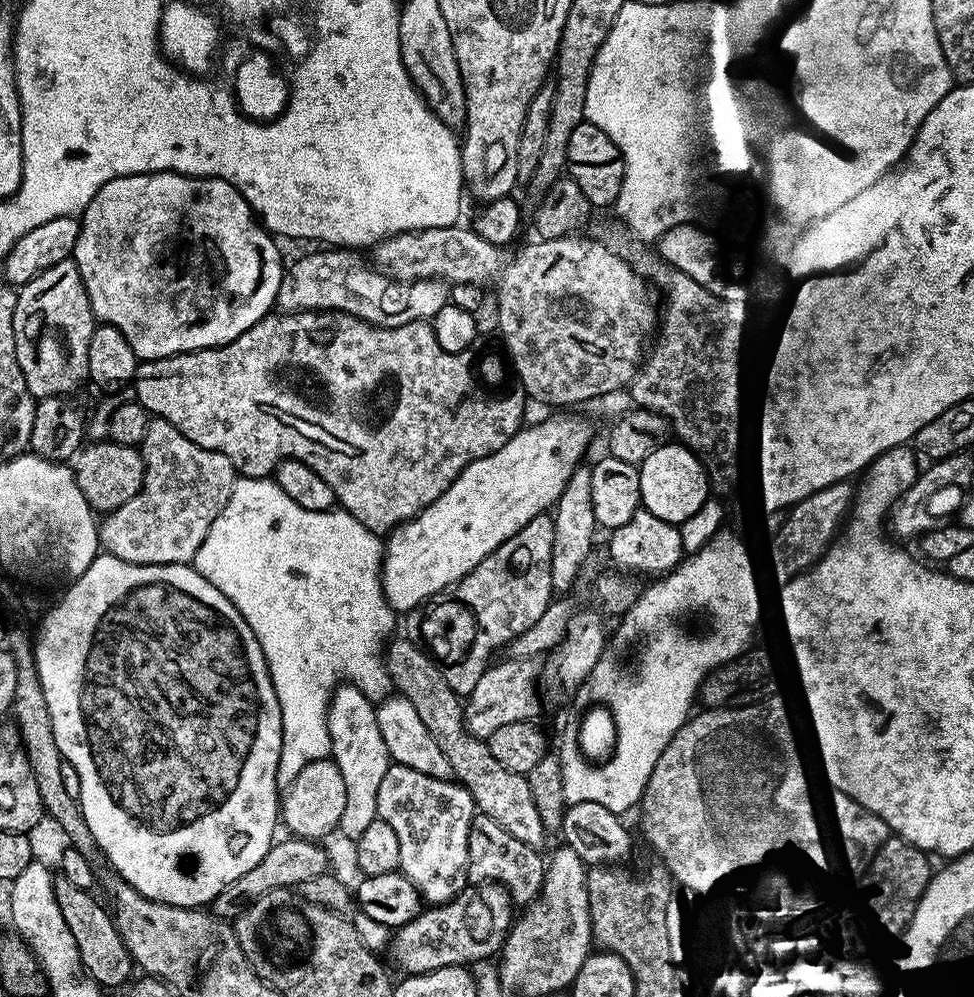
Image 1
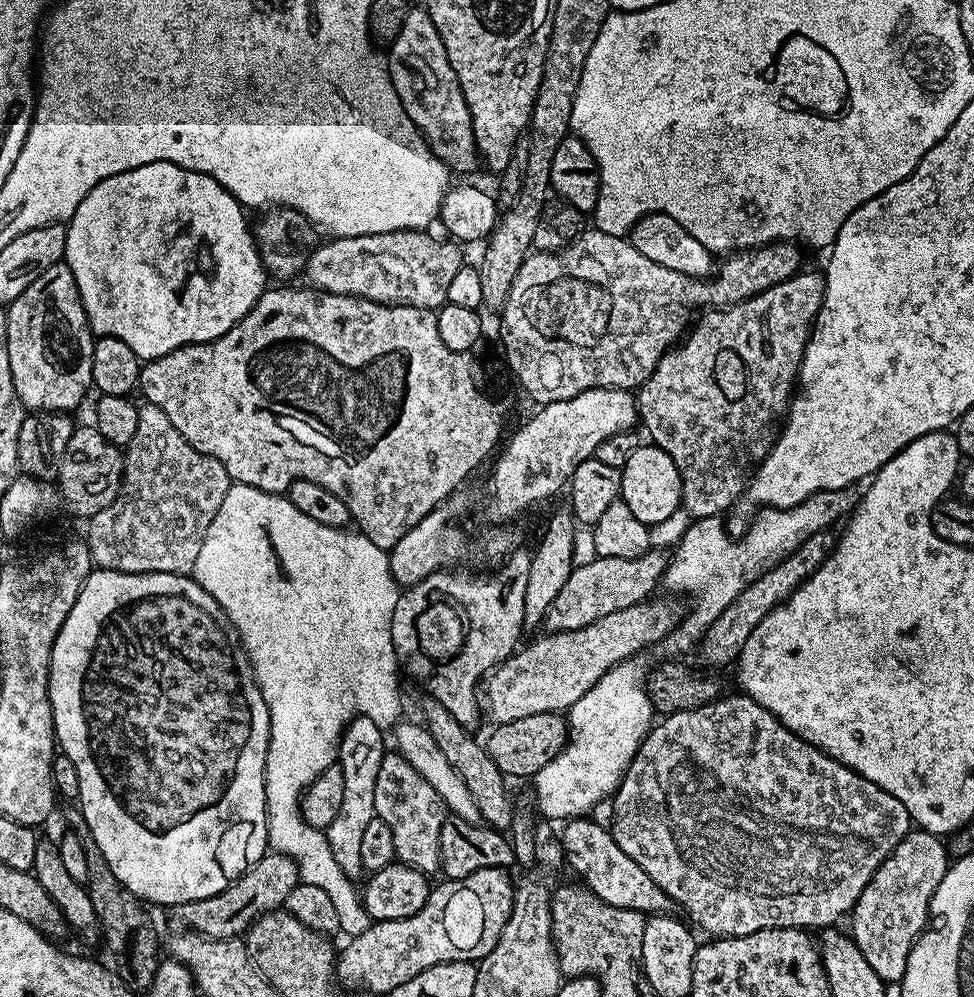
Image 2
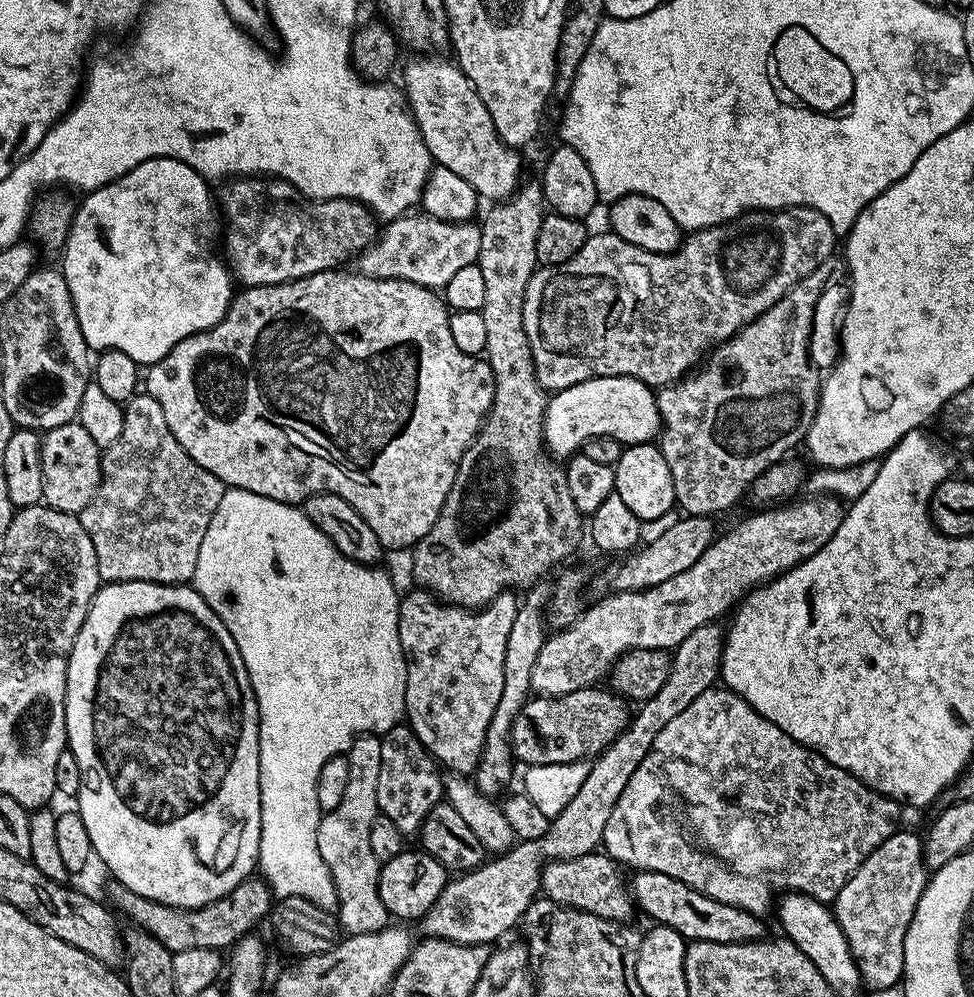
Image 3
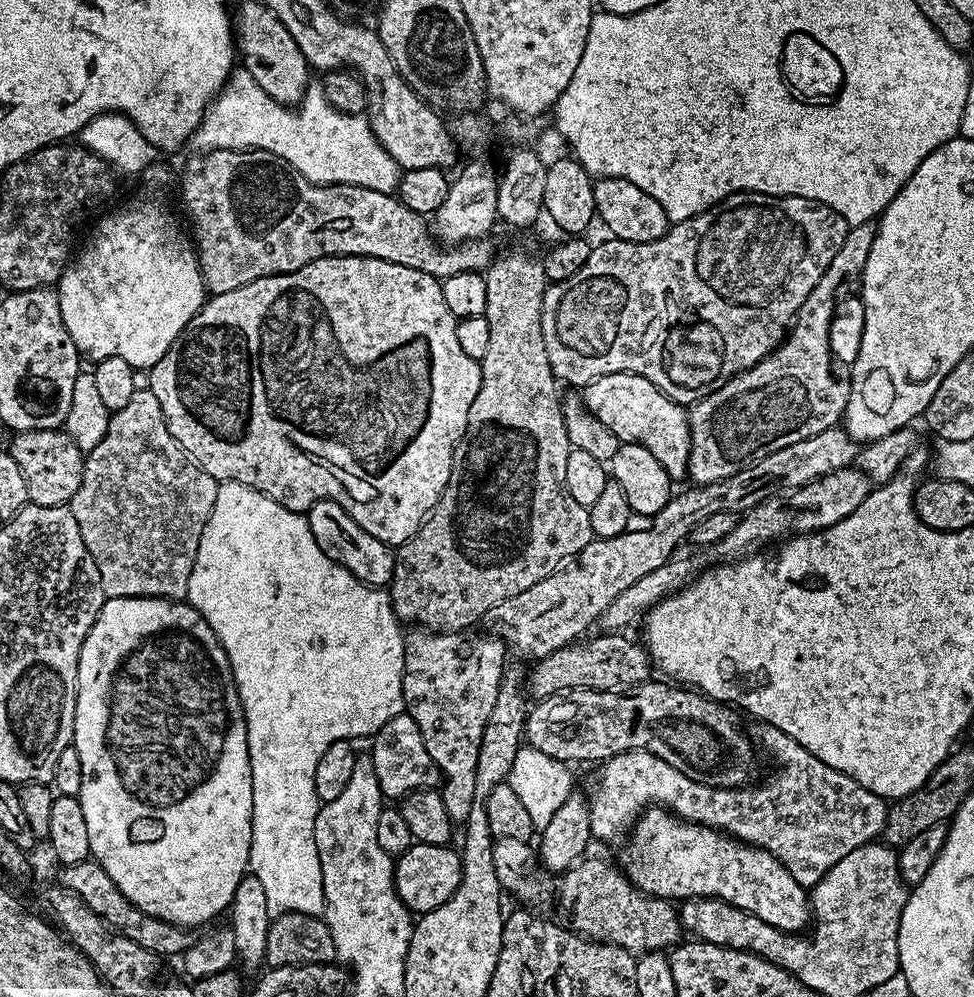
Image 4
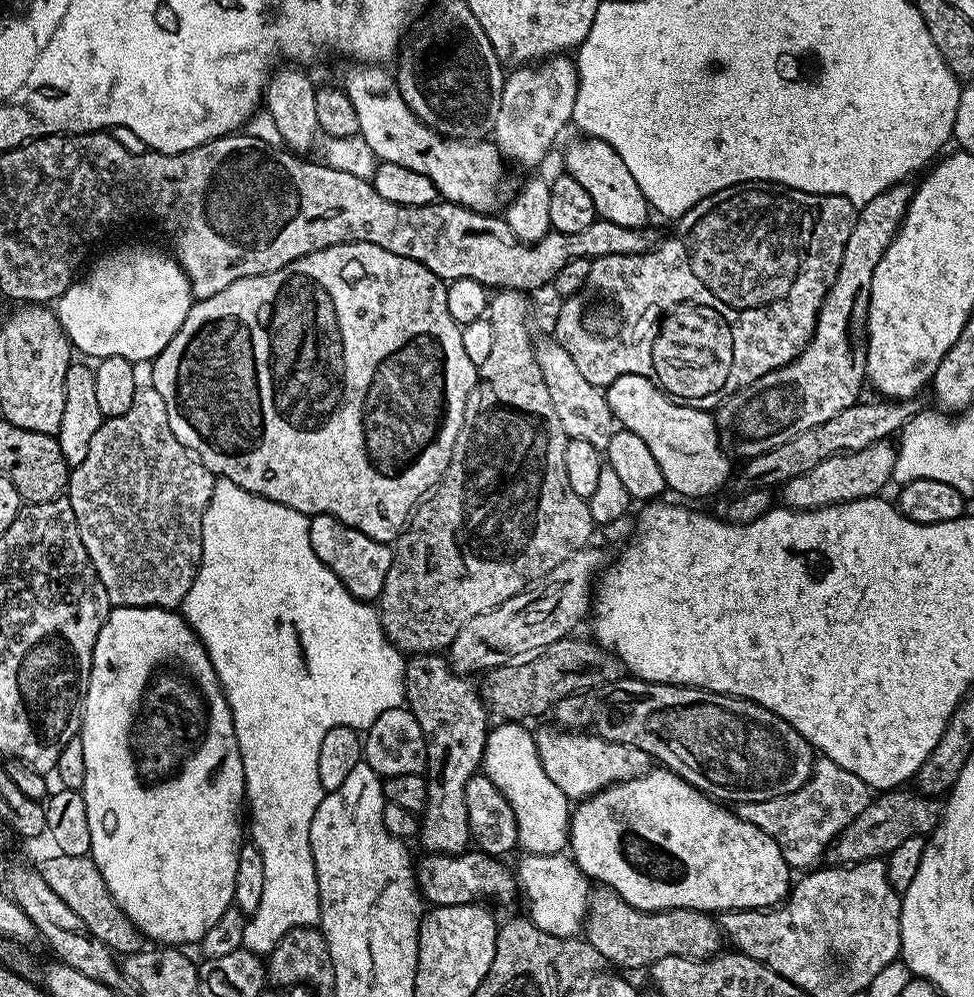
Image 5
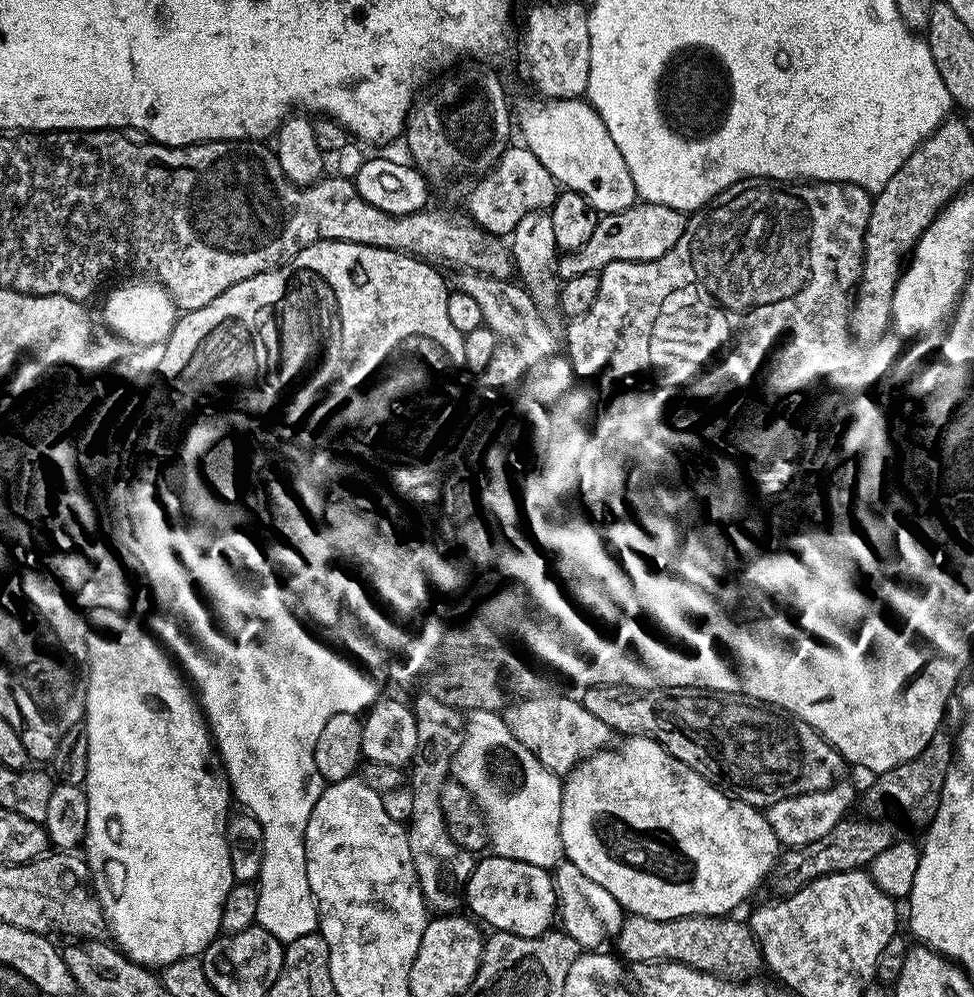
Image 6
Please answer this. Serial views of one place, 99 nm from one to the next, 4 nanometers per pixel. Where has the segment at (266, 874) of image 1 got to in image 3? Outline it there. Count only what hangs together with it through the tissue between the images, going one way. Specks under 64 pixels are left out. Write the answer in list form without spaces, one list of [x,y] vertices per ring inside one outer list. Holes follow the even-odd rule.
[[[263,878],[243,880],[230,894],[218,898],[201,908],[175,908],[150,898],[142,898],[142,894],[134,894],[126,886],[115,882],[109,883],[107,903],[117,913],[128,919],[133,928],[146,930],[166,946],[172,953],[178,950],[228,950],[236,941],[253,931],[252,928],[260,919],[267,917],[272,911],[274,897],[271,888]]]

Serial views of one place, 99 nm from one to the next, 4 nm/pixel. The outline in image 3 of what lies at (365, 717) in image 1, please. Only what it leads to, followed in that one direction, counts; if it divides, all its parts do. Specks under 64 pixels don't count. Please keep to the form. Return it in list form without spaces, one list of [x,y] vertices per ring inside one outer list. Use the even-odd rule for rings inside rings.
[[[357,736],[346,755],[350,766],[350,783],[346,785],[346,794],[342,794],[342,802],[338,802],[334,810],[321,815],[318,854],[322,854],[322,862],[326,862],[334,878],[339,927],[345,928],[344,932],[348,934],[376,932],[390,924],[388,911],[386,906],[382,906],[382,898],[378,894],[382,861],[374,858],[374,850],[370,850],[370,826],[378,814],[378,766],[382,766],[380,736]]]

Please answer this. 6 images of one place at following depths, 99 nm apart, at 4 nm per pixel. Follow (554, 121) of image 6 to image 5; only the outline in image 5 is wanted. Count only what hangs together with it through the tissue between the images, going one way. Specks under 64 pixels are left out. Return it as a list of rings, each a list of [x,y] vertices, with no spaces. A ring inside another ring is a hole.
[[[579,138],[564,152],[563,171],[574,178],[590,194],[594,201],[594,210],[601,220],[618,222],[618,226],[642,228],[649,223],[650,205],[648,199],[638,190],[638,182],[634,182],[634,174],[626,170],[626,162],[618,158],[618,154],[601,140]]]

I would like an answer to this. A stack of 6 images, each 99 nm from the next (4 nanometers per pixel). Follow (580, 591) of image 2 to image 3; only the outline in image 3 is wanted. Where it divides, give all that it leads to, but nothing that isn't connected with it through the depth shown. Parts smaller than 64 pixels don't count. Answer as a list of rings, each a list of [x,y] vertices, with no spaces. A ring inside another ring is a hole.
[[[685,515],[675,519],[670,528],[655,542],[641,545],[638,549],[630,552],[620,564],[612,565],[607,572],[598,575],[590,582],[596,596],[604,596],[609,592],[633,592],[649,588],[650,585],[658,585],[666,582],[669,578],[674,578],[677,574],[682,574],[698,562],[698,558],[705,553],[705,550],[715,540],[718,529],[714,523],[715,519],[709,516],[689,516]]]

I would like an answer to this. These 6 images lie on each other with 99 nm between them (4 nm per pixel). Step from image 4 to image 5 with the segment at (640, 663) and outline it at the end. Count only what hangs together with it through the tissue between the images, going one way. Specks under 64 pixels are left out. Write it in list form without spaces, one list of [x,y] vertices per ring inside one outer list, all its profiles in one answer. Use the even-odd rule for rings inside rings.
[[[565,638],[557,644],[551,644],[535,654],[529,655],[523,662],[509,662],[501,668],[490,668],[483,673],[484,685],[479,685],[478,691],[491,715],[504,722],[528,722],[531,716],[540,716],[543,712],[551,713],[559,700],[572,696],[575,692],[587,692],[589,688],[601,688],[603,684],[613,684],[625,679],[624,663],[615,654],[603,648],[600,644],[588,640]]]

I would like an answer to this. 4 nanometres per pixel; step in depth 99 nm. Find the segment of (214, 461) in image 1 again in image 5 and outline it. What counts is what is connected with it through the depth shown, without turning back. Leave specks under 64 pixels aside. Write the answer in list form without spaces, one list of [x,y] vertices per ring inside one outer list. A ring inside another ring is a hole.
[[[144,386],[137,387],[130,410],[126,410],[126,414],[121,416],[107,417],[101,423],[100,429],[94,434],[94,438],[90,438],[90,451],[86,453],[86,459],[81,464],[75,465],[68,477],[66,499],[68,499],[70,506],[74,510],[74,518],[76,519],[82,542],[86,546],[86,554],[90,554],[90,562],[94,566],[94,570],[98,574],[102,586],[106,586],[109,605],[117,608],[179,609],[184,603],[190,586],[194,582],[197,570],[200,568],[200,559],[202,558],[202,514],[206,514],[206,506],[210,502],[210,494],[214,490],[217,477],[213,476],[212,471],[198,457],[193,456],[186,446],[182,446],[182,442],[172,440],[170,444],[172,449],[159,448],[156,445],[156,443],[169,443],[170,433],[167,426],[166,402],[162,402],[162,394],[158,394],[158,390],[151,386],[145,386],[145,388]]]

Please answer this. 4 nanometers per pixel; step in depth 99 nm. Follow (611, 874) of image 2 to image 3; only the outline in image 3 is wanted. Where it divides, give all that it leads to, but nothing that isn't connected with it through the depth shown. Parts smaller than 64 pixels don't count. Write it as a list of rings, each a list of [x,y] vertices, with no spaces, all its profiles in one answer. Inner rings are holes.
[[[637,871],[630,880],[630,891],[637,909],[640,908],[657,925],[678,930],[685,941],[701,940],[719,944],[746,944],[765,935],[764,920],[738,906],[718,902],[674,878],[670,874]]]

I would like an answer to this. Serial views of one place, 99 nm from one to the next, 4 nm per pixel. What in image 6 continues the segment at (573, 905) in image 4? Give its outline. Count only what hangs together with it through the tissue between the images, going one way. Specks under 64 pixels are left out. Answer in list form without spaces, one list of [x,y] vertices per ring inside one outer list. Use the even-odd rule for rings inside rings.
[[[629,915],[614,938],[615,951],[632,964],[649,960],[676,960],[679,964],[697,968],[699,972],[723,976],[725,980],[759,977],[765,967],[760,943],[747,923],[739,924],[732,919],[736,918],[683,916],[673,920],[651,920],[645,916]]]

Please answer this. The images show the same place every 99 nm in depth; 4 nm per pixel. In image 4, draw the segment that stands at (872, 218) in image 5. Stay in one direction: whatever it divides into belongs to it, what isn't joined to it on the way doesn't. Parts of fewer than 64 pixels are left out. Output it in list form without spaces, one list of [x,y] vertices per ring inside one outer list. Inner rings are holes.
[[[875,223],[851,225],[846,234],[846,242],[842,242],[842,250],[834,254],[834,262],[826,266],[826,274],[822,274],[822,278],[818,278],[818,286],[810,290],[810,298],[802,302],[790,331],[785,335],[784,343],[778,345],[762,362],[739,372],[721,388],[687,409],[692,439],[688,476],[693,485],[722,482],[724,478],[730,478],[730,474],[738,474],[738,470],[746,470],[746,466],[766,458],[766,454],[774,454],[774,450],[782,450],[782,446],[790,446],[793,442],[802,442],[802,438],[822,434],[822,430],[835,428],[843,421],[848,401],[848,384],[832,376],[832,319],[836,316],[836,299],[855,288],[857,291],[863,281],[866,258],[870,258],[874,237]]]

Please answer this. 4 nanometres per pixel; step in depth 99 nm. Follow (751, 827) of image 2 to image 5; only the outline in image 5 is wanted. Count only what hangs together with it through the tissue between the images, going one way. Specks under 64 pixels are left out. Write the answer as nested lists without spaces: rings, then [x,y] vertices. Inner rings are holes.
[[[550,726],[535,729],[535,746],[551,784],[569,800],[587,799],[613,783],[632,780],[651,771],[652,759],[644,750],[612,743],[589,732],[577,734]],[[820,758],[815,761],[812,777],[797,792],[775,796],[766,802],[740,804],[738,815],[766,830],[766,834],[778,842],[789,868],[808,870],[821,863],[836,836],[842,834],[869,803],[870,789],[858,774],[850,774],[850,770],[842,770],[842,766],[832,760]]]

